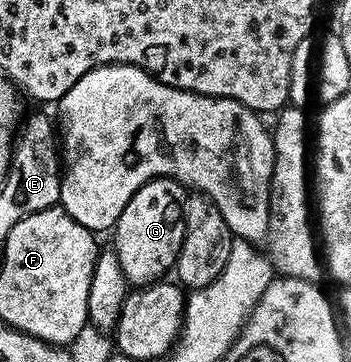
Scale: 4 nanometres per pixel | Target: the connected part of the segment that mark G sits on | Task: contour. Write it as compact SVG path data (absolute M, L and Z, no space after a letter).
M158 178L148 180L144 186L136 192L127 202L123 214L119 214L116 224L111 229L113 244L111 251L119 258L119 266L126 281L133 286L144 286L162 279L165 271L172 269L177 262L177 255L183 242L183 230L185 229L185 198L186 189L178 180Z

